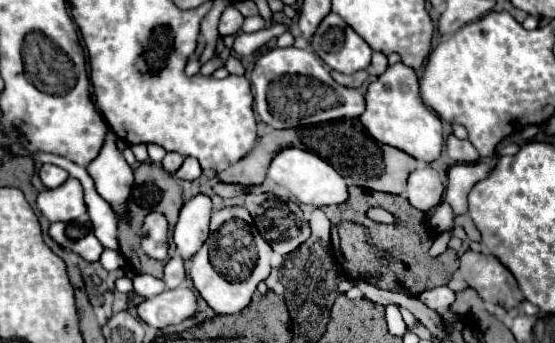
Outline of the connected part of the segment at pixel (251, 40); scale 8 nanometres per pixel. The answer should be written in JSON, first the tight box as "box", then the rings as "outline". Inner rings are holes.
{"box":[233,24,287,55],"outline":[[[274,24],[269,29],[261,29],[261,31],[255,31],[255,33],[241,33],[235,37],[235,43],[233,43],[233,51],[237,55],[251,55],[255,53],[261,45],[265,45],[269,39],[273,37],[279,37],[283,31],[287,31],[287,27],[284,24]]]}

